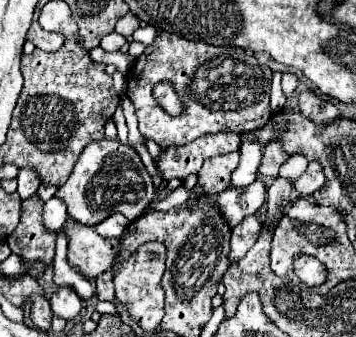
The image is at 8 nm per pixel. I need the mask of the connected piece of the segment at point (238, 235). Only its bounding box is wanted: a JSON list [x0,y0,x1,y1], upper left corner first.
[229,215,261,263]

